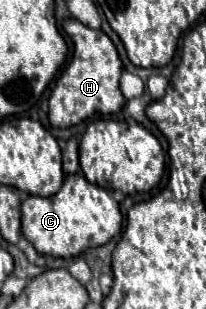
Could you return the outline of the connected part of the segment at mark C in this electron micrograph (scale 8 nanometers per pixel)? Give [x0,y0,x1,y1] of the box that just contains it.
[22,174,122,256]

